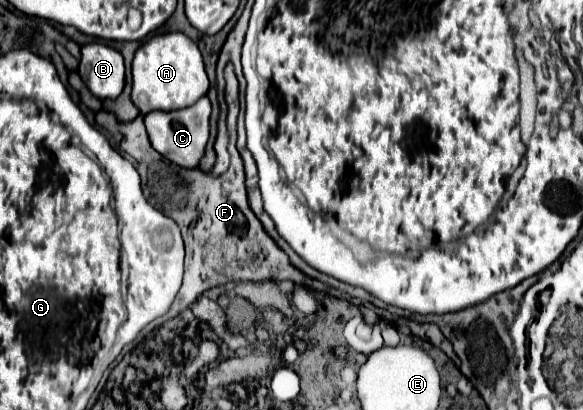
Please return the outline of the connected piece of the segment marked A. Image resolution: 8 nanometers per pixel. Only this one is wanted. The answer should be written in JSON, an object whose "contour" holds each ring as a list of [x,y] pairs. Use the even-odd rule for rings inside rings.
{"contour":[[[182,32],[156,34],[146,40],[132,62],[132,102],[140,114],[152,110],[180,110],[192,106],[200,96],[208,92],[208,76],[198,46]]]}

